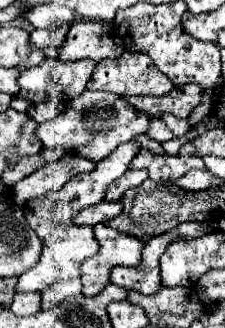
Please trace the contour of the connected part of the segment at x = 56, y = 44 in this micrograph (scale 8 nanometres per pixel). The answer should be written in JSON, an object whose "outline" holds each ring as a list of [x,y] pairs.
{"outline":[[[61,25],[57,29],[35,29],[31,33],[31,43],[39,47],[47,57],[59,57],[59,49],[67,37],[69,25]]]}

